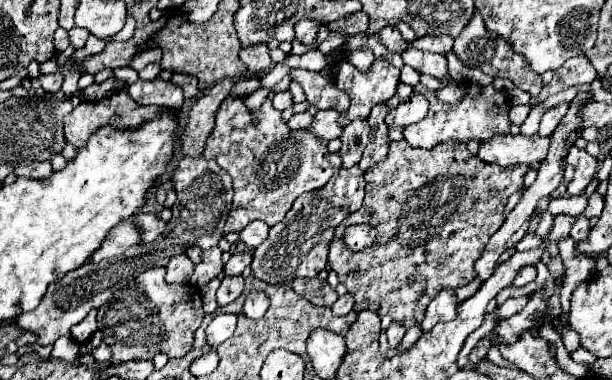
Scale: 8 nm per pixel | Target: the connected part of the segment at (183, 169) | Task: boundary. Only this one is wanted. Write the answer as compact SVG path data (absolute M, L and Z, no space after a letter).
M182 158L172 172L172 182L176 190L176 204L172 206L172 220L168 222L166 230L150 244L136 244L128 248L116 260L102 260L102 262L86 262L84 266L68 272L56 284L48 286L48 292L40 300L38 308L32 312L24 312L16 318L20 328L34 332L38 336L36 346L50 346L60 336L68 334L70 326L84 320L84 316L92 308L100 308L114 290L120 288L120 282L128 282L130 278L138 276L140 272L152 266L166 266L172 254L184 254L190 246L212 248L224 236L224 222L230 212L232 204L232 180L230 176L214 162L206 158Z

